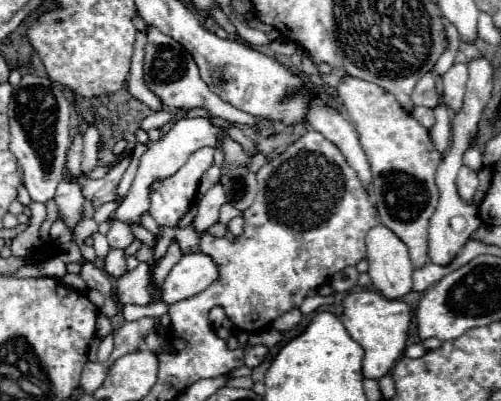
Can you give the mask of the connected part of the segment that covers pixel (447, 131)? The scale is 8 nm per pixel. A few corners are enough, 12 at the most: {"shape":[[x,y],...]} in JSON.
{"shape":[[445,105],[435,107],[431,139],[445,155],[451,139],[451,117]]}

